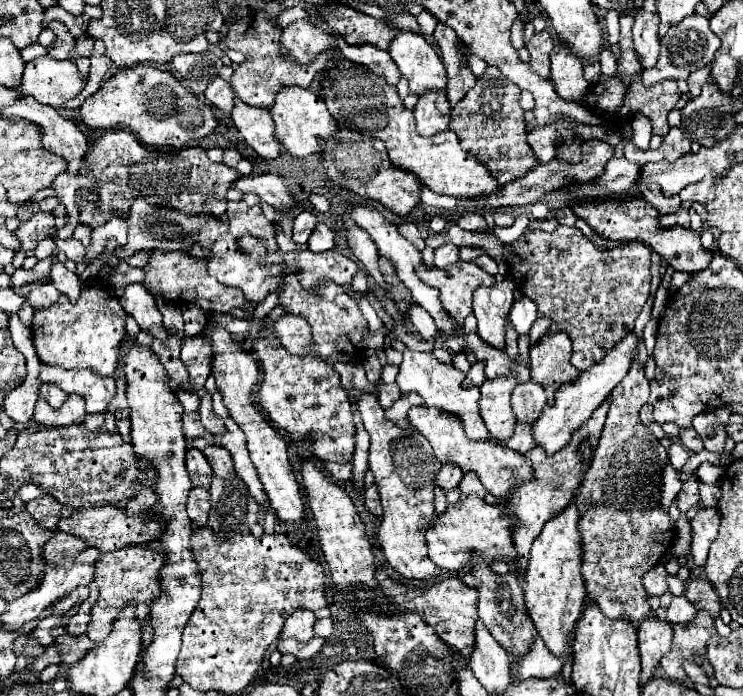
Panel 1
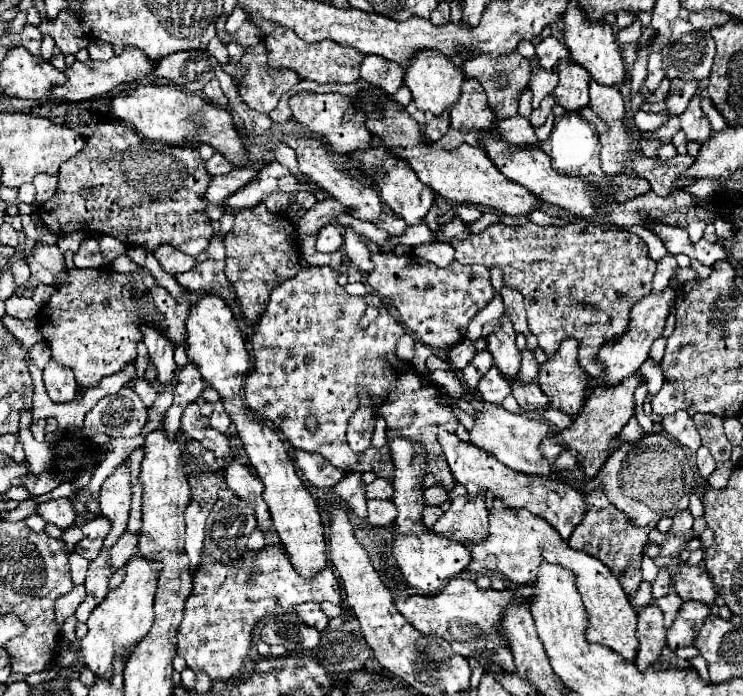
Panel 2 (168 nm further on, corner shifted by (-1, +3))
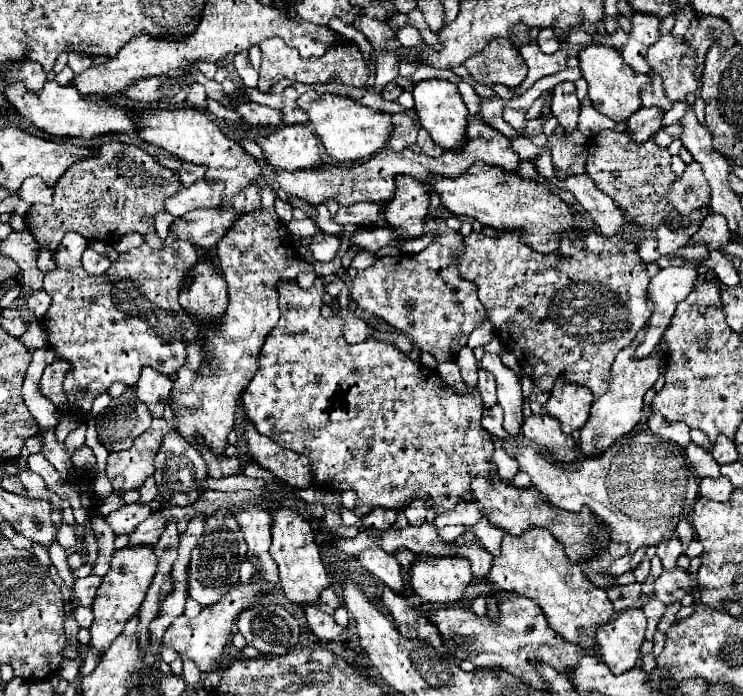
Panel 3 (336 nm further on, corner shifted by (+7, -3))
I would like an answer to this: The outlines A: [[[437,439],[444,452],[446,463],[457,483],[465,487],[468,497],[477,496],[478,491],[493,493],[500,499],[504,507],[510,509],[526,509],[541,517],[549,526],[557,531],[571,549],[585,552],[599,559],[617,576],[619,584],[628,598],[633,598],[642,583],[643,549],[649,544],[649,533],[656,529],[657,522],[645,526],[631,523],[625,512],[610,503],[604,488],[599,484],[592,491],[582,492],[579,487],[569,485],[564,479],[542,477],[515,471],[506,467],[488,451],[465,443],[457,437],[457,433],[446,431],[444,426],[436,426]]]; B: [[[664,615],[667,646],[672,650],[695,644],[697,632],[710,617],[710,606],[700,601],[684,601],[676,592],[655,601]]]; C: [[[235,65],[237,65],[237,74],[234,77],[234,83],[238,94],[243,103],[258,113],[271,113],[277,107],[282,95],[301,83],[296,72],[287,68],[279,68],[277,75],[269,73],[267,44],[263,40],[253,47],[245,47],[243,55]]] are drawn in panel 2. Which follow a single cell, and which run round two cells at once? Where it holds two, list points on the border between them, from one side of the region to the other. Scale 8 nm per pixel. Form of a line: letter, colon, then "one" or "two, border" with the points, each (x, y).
A: two, border (584, 492), (584, 514), (572, 529), (567, 541)
B: two, border (684, 602), (675, 615), (672, 624), (667, 628)
C: one

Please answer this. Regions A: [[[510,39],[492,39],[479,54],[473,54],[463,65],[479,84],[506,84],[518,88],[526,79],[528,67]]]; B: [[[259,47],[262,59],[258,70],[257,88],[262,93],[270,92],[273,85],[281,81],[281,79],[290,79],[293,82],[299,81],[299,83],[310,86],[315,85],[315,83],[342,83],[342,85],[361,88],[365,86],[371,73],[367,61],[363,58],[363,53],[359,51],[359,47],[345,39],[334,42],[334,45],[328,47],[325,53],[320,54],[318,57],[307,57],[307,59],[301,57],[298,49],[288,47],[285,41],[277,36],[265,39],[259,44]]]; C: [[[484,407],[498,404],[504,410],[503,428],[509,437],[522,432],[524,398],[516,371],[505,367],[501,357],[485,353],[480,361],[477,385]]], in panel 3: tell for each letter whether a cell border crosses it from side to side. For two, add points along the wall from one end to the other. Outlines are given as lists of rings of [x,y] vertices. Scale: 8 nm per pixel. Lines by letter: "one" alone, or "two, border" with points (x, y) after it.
A: one
B: one
C: two, border (480, 368), (488, 370), (494, 376), (497, 403)

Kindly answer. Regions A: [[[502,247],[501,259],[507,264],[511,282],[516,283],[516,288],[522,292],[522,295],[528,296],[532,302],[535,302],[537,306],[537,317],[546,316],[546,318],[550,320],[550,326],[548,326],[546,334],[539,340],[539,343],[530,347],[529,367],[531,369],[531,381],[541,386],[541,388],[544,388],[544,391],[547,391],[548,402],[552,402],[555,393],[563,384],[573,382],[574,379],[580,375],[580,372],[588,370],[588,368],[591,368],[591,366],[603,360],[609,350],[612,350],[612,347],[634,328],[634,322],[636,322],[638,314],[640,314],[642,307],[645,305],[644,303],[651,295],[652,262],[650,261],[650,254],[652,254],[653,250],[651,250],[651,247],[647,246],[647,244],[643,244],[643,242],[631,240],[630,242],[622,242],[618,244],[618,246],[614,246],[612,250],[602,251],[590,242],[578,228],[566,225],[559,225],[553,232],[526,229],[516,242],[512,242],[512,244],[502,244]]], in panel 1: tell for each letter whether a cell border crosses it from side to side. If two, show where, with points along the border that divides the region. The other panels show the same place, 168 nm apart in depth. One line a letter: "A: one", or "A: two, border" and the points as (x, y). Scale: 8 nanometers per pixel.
A: two, border (546, 334), (561, 331), (567, 335), (572, 344), (570, 362), (580, 371)

